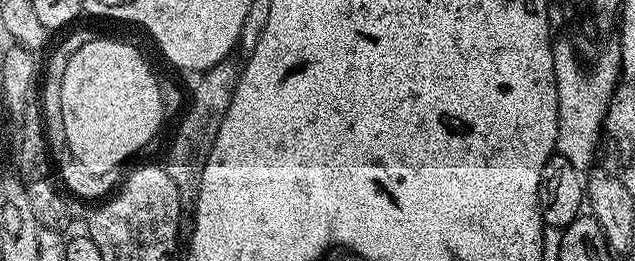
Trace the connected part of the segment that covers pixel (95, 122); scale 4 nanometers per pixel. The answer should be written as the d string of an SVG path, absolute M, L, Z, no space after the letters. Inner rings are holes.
M89 39L82 42L81 47L67 61L67 67L62 77L62 93L64 95L64 107L62 109L63 129L66 131L66 144L87 169L93 171L105 171L120 168L120 163L124 159L129 159L140 147L145 147L153 139L153 134L157 131L157 126L161 123L161 87L157 84L157 79L153 76L151 68L145 64L145 59L129 43L124 43L121 39Z

